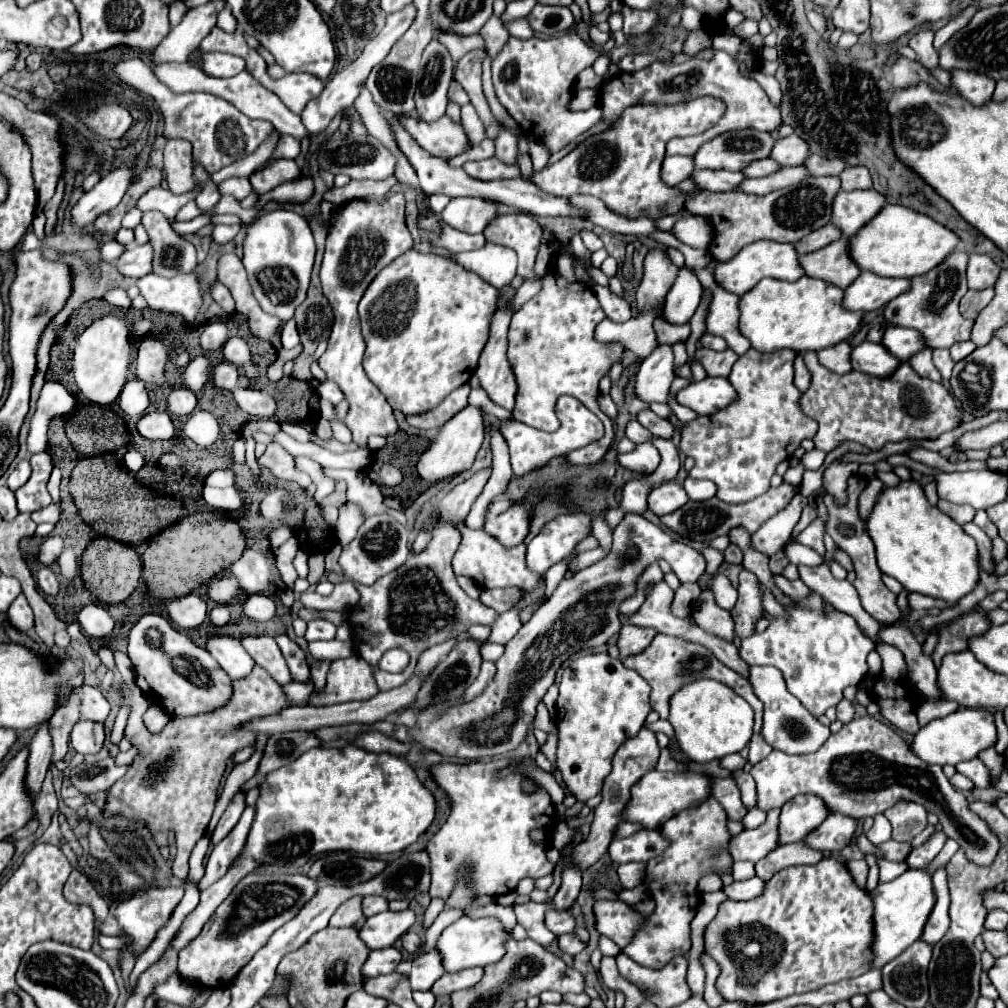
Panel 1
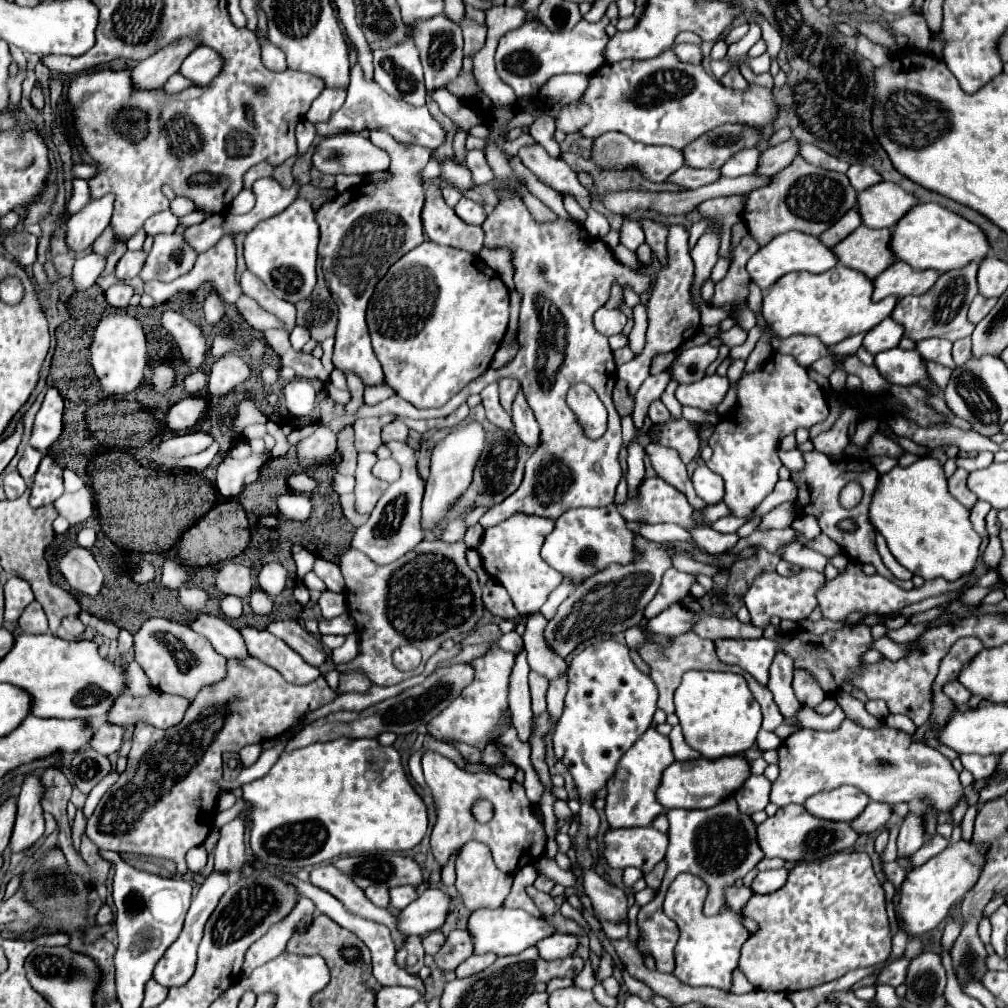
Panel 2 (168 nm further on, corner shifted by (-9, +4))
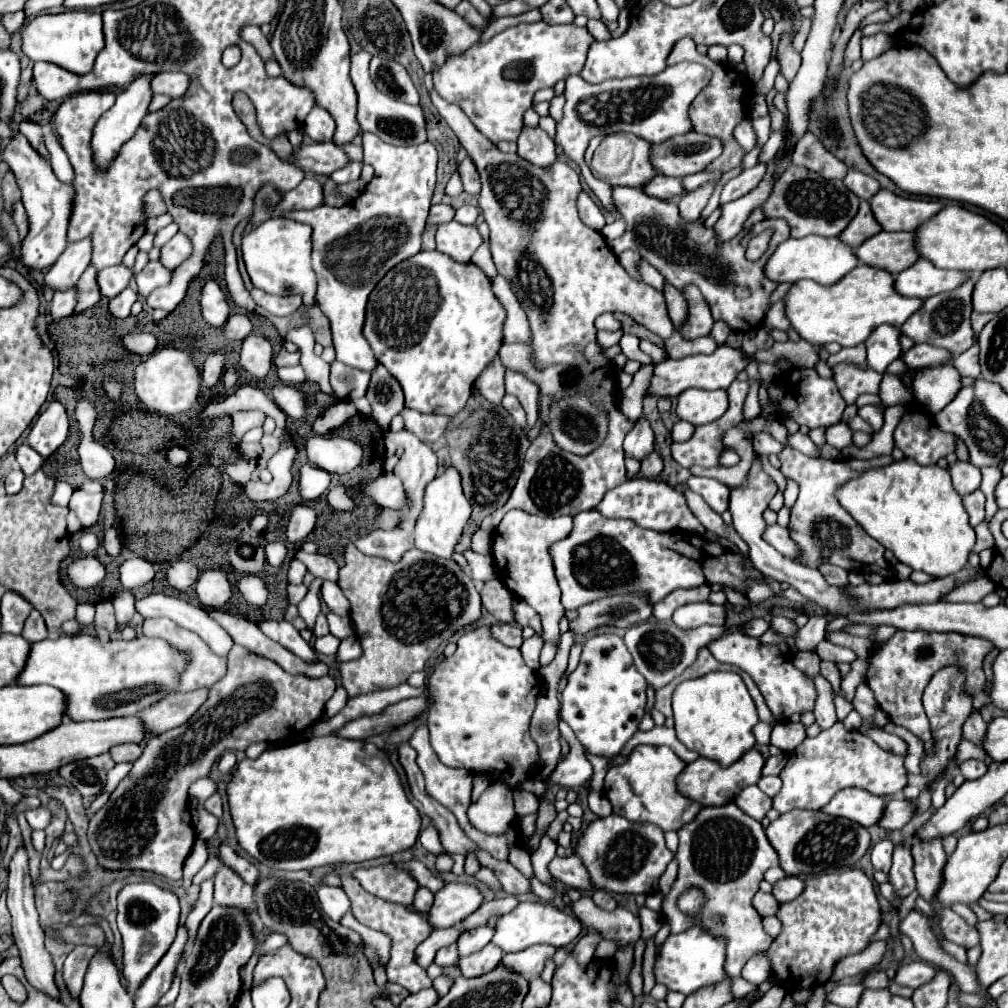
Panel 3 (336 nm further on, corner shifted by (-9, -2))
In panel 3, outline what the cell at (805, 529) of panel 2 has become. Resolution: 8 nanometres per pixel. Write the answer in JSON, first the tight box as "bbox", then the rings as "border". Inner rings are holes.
{"bbox":[820,562,848,586],"border":[[[822,562],[820,572],[830,584],[836,584],[836,586],[846,586],[848,584],[848,572],[840,566],[828,566],[828,564]]]}

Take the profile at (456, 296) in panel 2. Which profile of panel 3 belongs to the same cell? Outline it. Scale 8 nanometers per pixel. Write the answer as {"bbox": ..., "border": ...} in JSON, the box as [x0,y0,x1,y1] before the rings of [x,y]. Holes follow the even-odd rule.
{"bbox":[364,250,506,416],"border":[[[424,250],[396,264],[396,268],[376,284],[368,298],[364,338],[372,346],[376,360],[400,382],[408,408],[424,414],[452,416],[464,408],[476,376],[500,350],[504,320],[506,312],[492,294],[490,280],[476,264],[458,264],[438,250]]]}

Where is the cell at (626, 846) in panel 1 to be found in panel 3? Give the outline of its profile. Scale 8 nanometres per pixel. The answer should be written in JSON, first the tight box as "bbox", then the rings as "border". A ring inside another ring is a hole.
{"bbox":[574,814,672,896],"border":[[[616,814],[590,822],[590,826],[578,838],[574,852],[586,866],[594,888],[634,896],[658,892],[658,878],[672,860],[672,852],[666,848],[662,828],[656,828],[654,824],[636,824]]]}

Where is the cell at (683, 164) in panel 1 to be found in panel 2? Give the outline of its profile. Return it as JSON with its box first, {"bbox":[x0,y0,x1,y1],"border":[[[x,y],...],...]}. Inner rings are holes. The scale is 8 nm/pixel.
{"bbox":[592,132,684,182],"border":[[[608,132],[608,134],[602,134],[600,138],[596,138],[594,146],[592,146],[592,156],[594,156],[594,160],[598,162],[600,168],[628,168],[628,166],[634,166],[652,182],[664,182],[668,178],[668,174],[672,174],[680,166],[684,166],[684,154],[680,150],[674,150],[670,146],[636,144],[628,136],[618,134],[618,132]]]}

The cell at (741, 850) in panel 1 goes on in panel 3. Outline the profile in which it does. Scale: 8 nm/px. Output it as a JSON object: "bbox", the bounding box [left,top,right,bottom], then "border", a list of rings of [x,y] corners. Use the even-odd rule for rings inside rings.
{"bbox":[766,810,870,876],"border":[[[792,810],[782,814],[766,828],[766,836],[778,852],[780,866],[788,876],[808,876],[852,868],[870,848],[870,834],[862,824],[844,820],[842,816],[828,816],[820,810]]]}

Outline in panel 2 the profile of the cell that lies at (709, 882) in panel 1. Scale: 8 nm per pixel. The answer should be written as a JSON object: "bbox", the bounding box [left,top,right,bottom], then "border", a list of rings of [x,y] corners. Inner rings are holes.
{"bbox":[724,886,752,912],"border":[[[728,886],[724,890],[724,896],[726,896],[726,902],[732,910],[740,912],[740,908],[746,904],[746,900],[752,896],[752,890],[750,888],[744,888],[744,886]]]}

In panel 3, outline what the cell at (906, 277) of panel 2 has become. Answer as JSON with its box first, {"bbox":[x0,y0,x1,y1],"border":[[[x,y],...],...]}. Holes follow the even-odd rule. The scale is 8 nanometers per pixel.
{"bbox":[896,258,970,300],"border":[[[920,258],[908,270],[896,276],[896,290],[902,296],[914,296],[914,298],[926,300],[934,294],[958,288],[968,278],[970,278],[968,272],[940,270],[930,260]]]}

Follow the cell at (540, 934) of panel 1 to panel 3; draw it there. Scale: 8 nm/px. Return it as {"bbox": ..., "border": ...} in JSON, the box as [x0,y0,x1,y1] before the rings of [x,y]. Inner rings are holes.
{"bbox":[460,896,518,930],"border":[[[514,896],[484,902],[476,912],[472,912],[468,918],[464,918],[460,922],[460,926],[462,926],[462,930],[472,930],[472,928],[476,928],[480,924],[486,924],[494,916],[502,916],[506,912],[512,912],[516,908],[516,904],[518,904],[518,900]]]}

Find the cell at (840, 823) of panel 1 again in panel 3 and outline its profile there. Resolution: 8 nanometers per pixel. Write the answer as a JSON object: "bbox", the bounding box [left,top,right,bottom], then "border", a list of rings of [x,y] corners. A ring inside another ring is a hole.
{"bbox":[878,798,916,830],"border":[[[892,798],[878,824],[886,830],[896,830],[896,828],[902,828],[904,824],[908,824],[914,814],[916,814],[914,802],[910,802],[906,798]]]}

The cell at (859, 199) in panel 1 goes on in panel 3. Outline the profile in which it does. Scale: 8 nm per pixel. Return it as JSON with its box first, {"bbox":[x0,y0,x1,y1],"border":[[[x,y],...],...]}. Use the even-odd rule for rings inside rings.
{"bbox":[870,190,942,232],"border":[[[880,190],[870,200],[872,212],[876,220],[882,224],[884,230],[906,230],[914,232],[924,222],[928,222],[934,214],[942,210],[942,202],[928,202],[928,200],[914,200],[902,198],[888,190]]]}

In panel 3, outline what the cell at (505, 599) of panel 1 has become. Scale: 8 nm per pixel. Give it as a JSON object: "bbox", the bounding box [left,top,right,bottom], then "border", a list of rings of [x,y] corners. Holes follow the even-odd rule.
{"bbox":[480,578,514,622],"border":[[[498,578],[486,582],[484,588],[480,590],[480,596],[482,596],[482,606],[492,616],[496,616],[500,622],[514,622],[512,592],[508,592],[508,588],[504,588],[504,584]]]}

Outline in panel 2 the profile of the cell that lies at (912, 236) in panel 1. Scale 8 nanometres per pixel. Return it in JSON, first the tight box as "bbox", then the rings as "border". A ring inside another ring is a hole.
{"bbox":[892,204,988,272],"border":[[[916,204],[896,226],[892,226],[892,254],[896,254],[896,260],[908,262],[914,270],[948,272],[972,260],[982,260],[988,254],[988,242],[982,230],[962,216],[938,204]]]}

